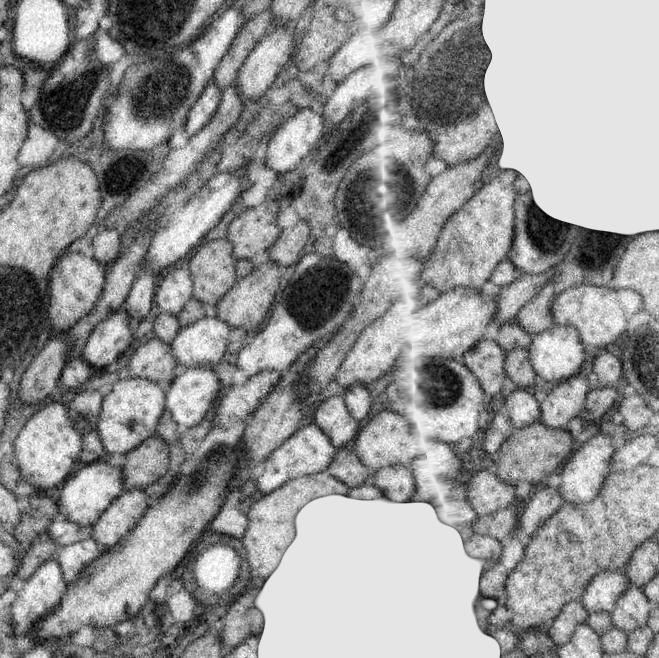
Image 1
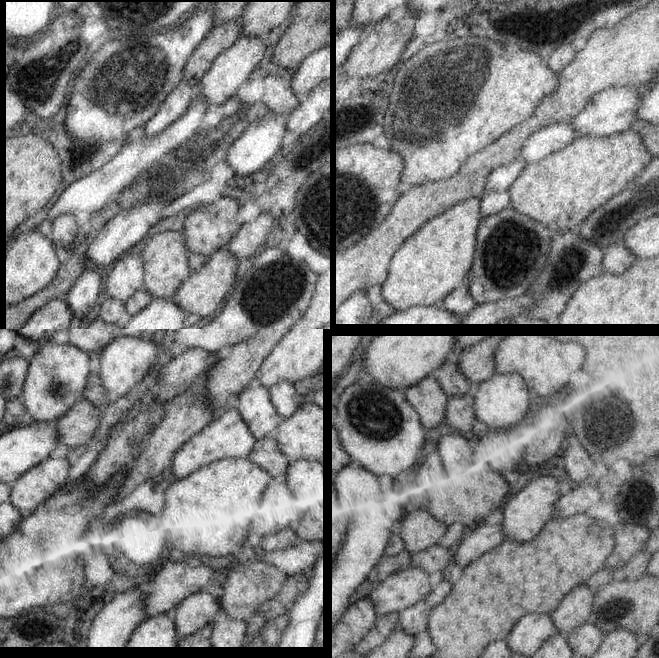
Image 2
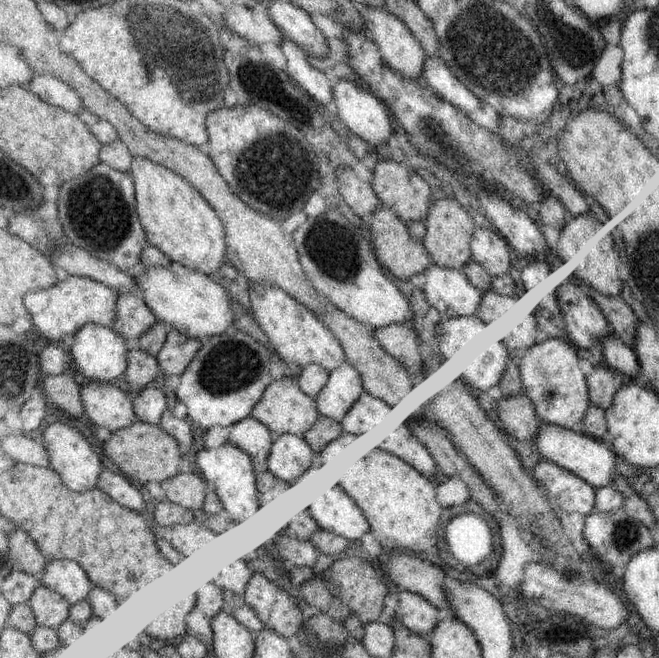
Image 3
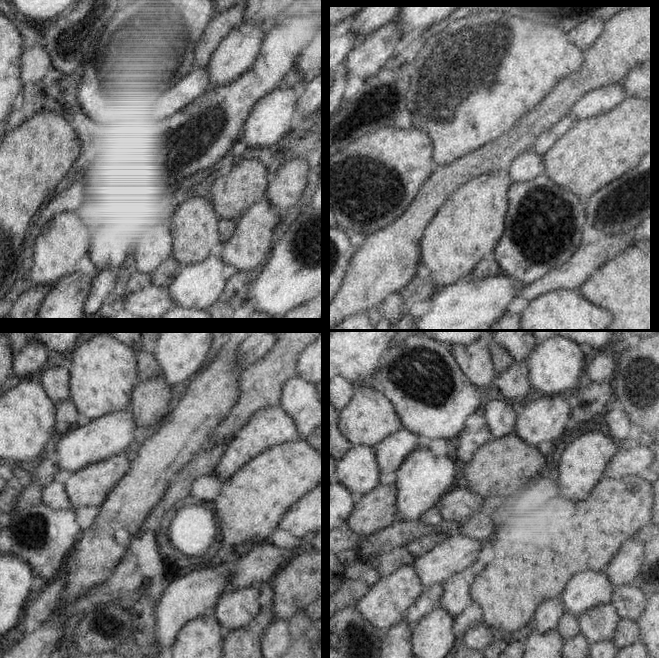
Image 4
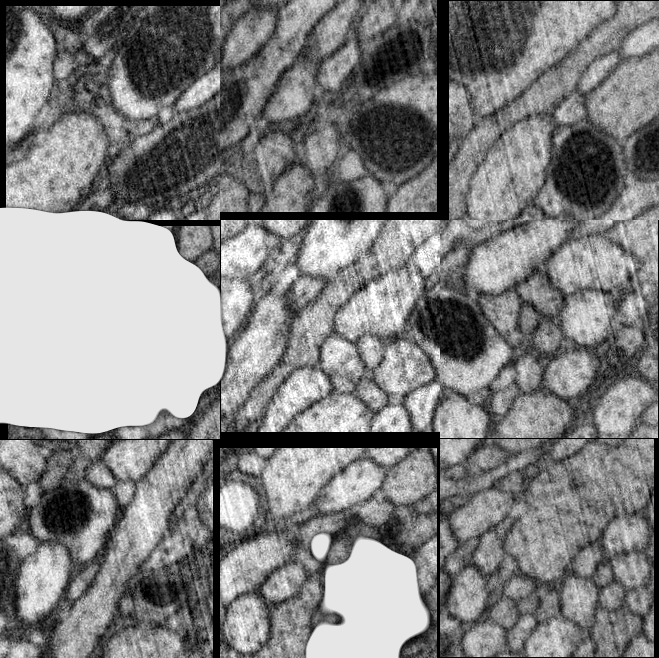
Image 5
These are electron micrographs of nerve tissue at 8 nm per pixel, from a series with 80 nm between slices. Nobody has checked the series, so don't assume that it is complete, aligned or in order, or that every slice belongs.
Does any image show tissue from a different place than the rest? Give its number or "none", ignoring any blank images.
none

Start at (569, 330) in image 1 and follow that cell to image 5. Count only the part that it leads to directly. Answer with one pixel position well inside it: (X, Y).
(587, 317)

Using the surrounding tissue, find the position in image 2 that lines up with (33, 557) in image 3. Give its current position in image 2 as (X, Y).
(570, 608)

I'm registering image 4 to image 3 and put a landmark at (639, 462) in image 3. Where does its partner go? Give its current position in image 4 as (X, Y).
(21, 451)

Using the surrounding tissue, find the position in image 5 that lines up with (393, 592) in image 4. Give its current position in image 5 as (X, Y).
(431, 559)

